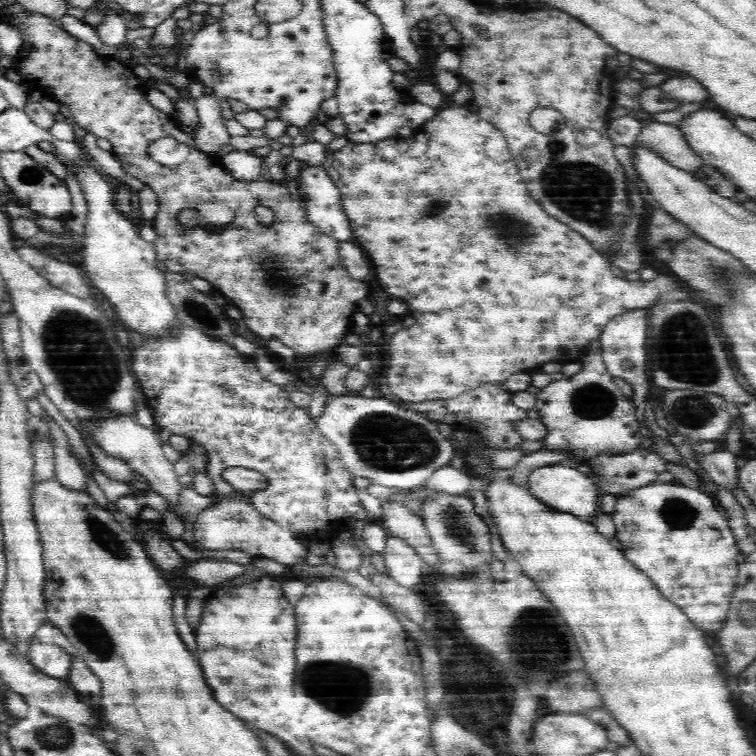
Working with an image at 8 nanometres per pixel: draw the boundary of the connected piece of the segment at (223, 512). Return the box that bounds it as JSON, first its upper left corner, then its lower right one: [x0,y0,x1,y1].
[192,466,308,566]

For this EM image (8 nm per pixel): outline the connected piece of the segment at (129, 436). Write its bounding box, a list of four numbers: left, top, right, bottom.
[86,418,186,518]

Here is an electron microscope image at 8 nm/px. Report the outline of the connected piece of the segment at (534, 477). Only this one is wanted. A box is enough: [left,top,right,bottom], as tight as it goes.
[525,463,599,520]

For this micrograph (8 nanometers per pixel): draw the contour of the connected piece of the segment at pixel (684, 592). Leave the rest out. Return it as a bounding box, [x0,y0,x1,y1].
[611,481,738,634]

